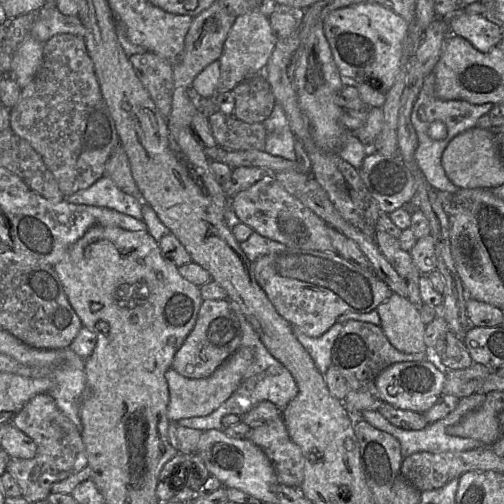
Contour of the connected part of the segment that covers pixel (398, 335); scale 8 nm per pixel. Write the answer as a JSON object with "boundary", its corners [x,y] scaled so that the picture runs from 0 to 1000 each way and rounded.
{"boundary":[[[780,581],[746,617],[754,629],[756,653],[788,694],[802,700],[851,694],[841,679],[845,645],[831,611],[808,589]]]}

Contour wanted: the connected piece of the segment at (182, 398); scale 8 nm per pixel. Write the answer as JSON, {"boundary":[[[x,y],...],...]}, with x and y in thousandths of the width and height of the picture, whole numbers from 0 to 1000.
{"boundary":[[[476,687],[435,730],[409,750],[377,752],[359,746],[341,730],[331,734],[327,752],[335,776],[331,808],[331,829],[335,835],[419,821],[472,772],[486,740],[502,720],[502,710],[498,692]]]}

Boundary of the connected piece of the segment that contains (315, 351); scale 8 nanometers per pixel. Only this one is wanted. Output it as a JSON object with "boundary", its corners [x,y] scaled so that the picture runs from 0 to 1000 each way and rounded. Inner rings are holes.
{"boundary":[[[667,639],[643,663],[629,671],[615,669],[597,659],[591,651],[579,649],[583,665],[613,700],[627,730],[639,744],[643,744],[659,724],[659,690],[679,649],[679,641]]]}

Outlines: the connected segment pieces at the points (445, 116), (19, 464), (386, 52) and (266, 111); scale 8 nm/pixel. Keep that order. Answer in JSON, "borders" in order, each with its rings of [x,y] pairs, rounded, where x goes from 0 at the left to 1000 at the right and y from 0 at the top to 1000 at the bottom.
{"borders":[[[[863,147],[845,149],[829,194],[821,206],[815,244],[825,260],[829,292],[823,302],[825,321],[849,363],[865,377],[905,383],[913,375],[887,351],[877,327],[877,308],[889,286],[909,268],[946,250],[948,238],[970,226],[982,210],[976,204],[935,206],[919,198],[875,198],[863,192]]],[[[97,780],[63,788],[26,827],[22,839],[60,867],[73,885],[73,897],[65,909],[20,909],[12,923],[12,935],[38,962],[48,990],[65,996],[89,992],[107,958],[155,938],[173,925],[173,901],[159,855],[115,810]]],[[[730,2],[655,24],[641,40],[641,62],[681,169],[683,159],[702,171],[746,161],[766,188],[796,137],[810,44],[770,8]]],[[[524,143],[500,151],[472,167],[462,179],[466,208],[460,228],[488,244],[520,244],[540,224],[548,198],[540,185],[538,171],[524,151]]]]}

